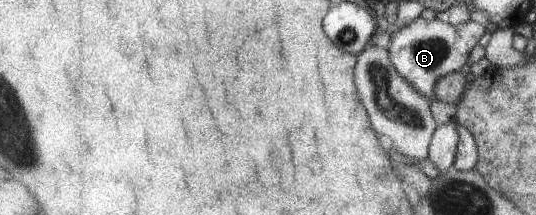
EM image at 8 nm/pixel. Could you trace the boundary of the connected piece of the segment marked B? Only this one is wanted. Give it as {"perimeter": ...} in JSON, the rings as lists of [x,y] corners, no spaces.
{"perimeter":[[[418,19],[402,27],[402,30],[398,32],[394,33],[392,29],[390,30],[392,44],[390,44],[389,52],[398,73],[402,74],[408,82],[412,82],[412,86],[420,94],[424,94],[426,98],[433,101],[438,80],[453,72],[465,71],[470,52],[476,48],[482,34],[486,31],[491,31],[487,24],[481,25],[472,21],[463,24],[448,24],[437,19],[430,22]]]}

